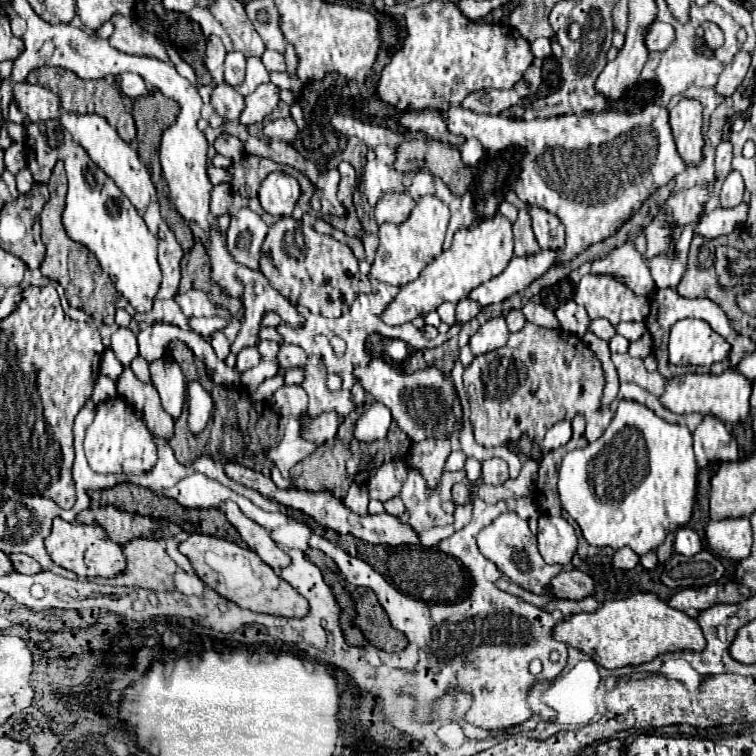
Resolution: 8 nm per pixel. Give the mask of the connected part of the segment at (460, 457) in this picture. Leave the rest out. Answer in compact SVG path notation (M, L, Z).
M452 450L445 463L444 471L459 471L464 468L466 456L461 450Z

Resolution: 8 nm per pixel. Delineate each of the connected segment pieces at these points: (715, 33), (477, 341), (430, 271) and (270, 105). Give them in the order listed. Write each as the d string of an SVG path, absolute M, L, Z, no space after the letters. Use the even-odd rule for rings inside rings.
M704 22L702 28L704 28L706 46L712 48L712 50L718 50L718 48L724 44L724 34L722 34L722 30L720 30L716 24L712 24L712 22Z
M502 316L490 318L470 338L470 348L472 348L474 356L486 354L486 352L492 352L492 350L498 350L498 348L502 348L508 342L508 334L510 334L510 330L508 330L506 320Z
M496 214L494 218L480 222L470 230L456 232L452 248L442 252L440 260L428 264L428 268L424 268L424 272L412 284L400 288L400 292L384 308L380 318L388 326L400 326L414 320L416 316L424 316L436 310L442 302L464 300L470 290L474 290L482 282L488 282L492 276L500 274L506 268L508 260L512 258L512 248L512 224L502 214Z
M262 84L258 86L252 94L248 94L244 98L246 106L240 114L240 122L250 126L250 124L256 124L256 122L262 122L266 114L270 114L276 104L278 104L278 88L274 84Z

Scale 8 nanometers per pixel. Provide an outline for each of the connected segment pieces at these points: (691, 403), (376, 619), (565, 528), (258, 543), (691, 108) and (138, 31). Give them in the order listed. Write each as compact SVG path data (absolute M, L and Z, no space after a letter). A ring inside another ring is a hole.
M728 368L720 376L714 374L682 374L674 376L672 380L666 382L664 394L658 398L664 408L668 408L674 414L690 414L690 412L700 412L700 414L714 414L716 418L722 418L724 422L736 424L750 414L750 382L744 378L738 370Z
M362 586L354 588L352 600L356 602L354 624L362 630L364 638L372 646L376 646L384 652L396 652L408 644L406 636L388 624L388 616L384 616L384 610L380 608L380 604L370 588L362 588Z
M540 516L538 520L538 548L546 564L568 566L578 540L572 524L562 516Z
M230 500L224 502L224 514L226 514L228 522L238 530L242 540L248 544L248 548L254 550L274 572L280 572L280 568L288 566L288 554L284 554L274 544L274 540L270 538L266 528L258 526L254 520L244 516L240 512L240 508Z
M680 98L676 106L670 108L670 126L672 134L678 146L678 154L684 158L688 164L698 164L702 158L702 146L704 146L704 136L702 136L702 104L696 98Z
M114 16L114 34L110 36L110 44L126 54L138 54L138 56L152 56L158 60L168 62L168 54L164 46L158 42L156 36L146 32L142 26L134 22L134 18Z

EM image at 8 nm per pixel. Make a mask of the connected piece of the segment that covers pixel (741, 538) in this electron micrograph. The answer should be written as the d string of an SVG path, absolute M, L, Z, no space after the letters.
M724 518L706 522L706 544L718 558L742 560L750 554L752 530L748 518Z

